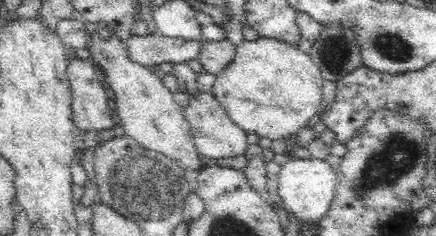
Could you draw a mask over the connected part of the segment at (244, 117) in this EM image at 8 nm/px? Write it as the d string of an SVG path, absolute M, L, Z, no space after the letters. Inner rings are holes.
M257 38L249 41L244 39L236 46L235 58L229 62L223 72L216 75L216 82L211 87L213 96L225 107L231 120L245 132L255 132L261 137L271 140L296 135L305 124L320 112L323 102L323 75L320 68L313 62L310 55L297 49L279 38Z

